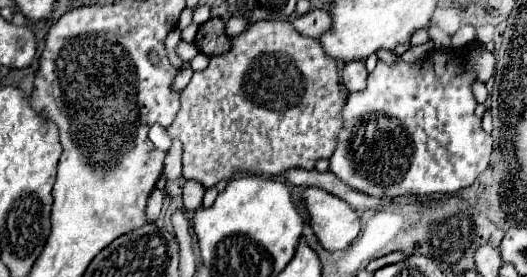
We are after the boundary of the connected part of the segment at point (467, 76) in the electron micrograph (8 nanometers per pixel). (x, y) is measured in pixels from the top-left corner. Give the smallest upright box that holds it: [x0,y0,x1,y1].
[329,44,493,198]

